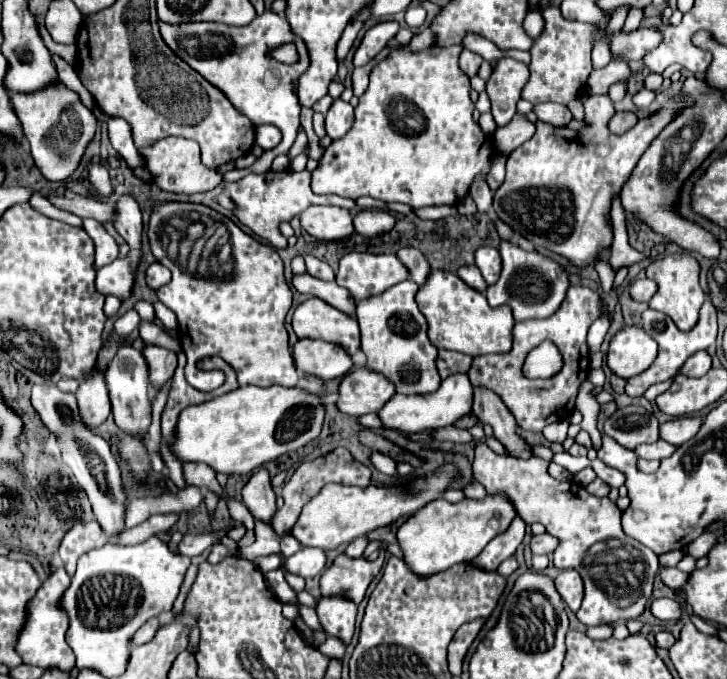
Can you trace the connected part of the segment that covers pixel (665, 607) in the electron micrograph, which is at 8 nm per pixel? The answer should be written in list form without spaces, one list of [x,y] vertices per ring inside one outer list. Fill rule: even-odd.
[[[659,598],[651,602],[651,612],[653,616],[661,618],[661,620],[681,620],[681,608],[675,600],[667,600],[667,598]]]

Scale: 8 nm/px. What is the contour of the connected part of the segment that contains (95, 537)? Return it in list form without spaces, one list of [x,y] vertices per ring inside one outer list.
[[[93,520],[93,522],[79,522],[79,526],[73,526],[73,530],[69,530],[69,534],[65,534],[61,546],[59,546],[59,556],[63,560],[63,566],[67,570],[69,576],[75,574],[75,564],[79,560],[81,554],[93,550],[93,548],[101,548],[109,542],[109,536],[101,530],[101,526]]]

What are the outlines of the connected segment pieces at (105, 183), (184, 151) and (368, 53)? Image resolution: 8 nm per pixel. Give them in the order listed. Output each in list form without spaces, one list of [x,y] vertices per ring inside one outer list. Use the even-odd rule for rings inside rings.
[[[93,164],[93,166],[89,168],[89,180],[91,180],[91,184],[95,186],[95,190],[97,190],[97,194],[99,194],[101,198],[105,198],[105,196],[111,194],[109,170],[107,170],[105,164]]]
[[[167,136],[167,138],[157,140],[151,146],[139,148],[139,154],[145,158],[145,166],[153,174],[153,182],[165,192],[191,196],[197,192],[209,192],[223,182],[223,174],[219,174],[215,168],[203,166],[203,162],[199,160],[199,146],[193,140],[179,138],[179,136]]]
[[[395,20],[379,22],[373,28],[369,28],[361,40],[361,46],[355,52],[353,64],[363,66],[369,60],[373,60],[387,46],[387,42],[397,34],[397,30],[399,30],[399,24]]]

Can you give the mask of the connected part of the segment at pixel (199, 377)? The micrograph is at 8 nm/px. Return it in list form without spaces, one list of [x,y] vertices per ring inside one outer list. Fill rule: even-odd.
[[[181,202],[159,204],[153,210],[151,222],[149,222],[149,240],[157,260],[173,272],[173,280],[167,286],[159,288],[157,296],[179,318],[177,334],[181,338],[181,348],[187,356],[185,378],[193,388],[211,392],[225,381],[222,371],[204,371],[197,367],[197,360],[205,356],[221,356],[225,362],[229,362],[237,370],[237,378],[241,386],[247,386],[247,384],[295,386],[297,384],[299,378],[289,350],[289,334],[285,330],[285,316],[291,308],[293,294],[283,274],[283,260],[279,258],[273,246],[257,242],[255,238],[245,234],[239,226],[235,226],[229,218],[221,216],[219,212],[207,206],[181,204]],[[189,212],[198,212],[215,220],[221,220],[229,228],[231,244],[233,244],[233,260],[235,260],[235,270],[233,270],[235,276],[231,280],[219,282],[219,280],[195,278],[193,274],[181,272],[179,266],[175,266],[169,260],[167,250],[163,248],[161,236],[159,236],[163,226],[161,220],[169,220],[171,216],[185,216]],[[265,344],[271,344],[271,346],[265,346]]]

